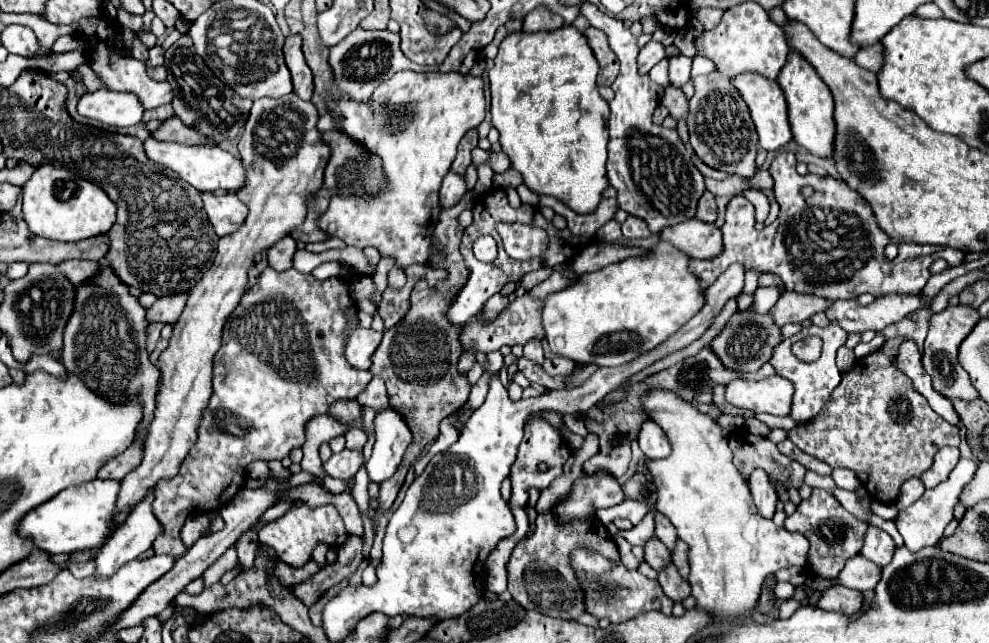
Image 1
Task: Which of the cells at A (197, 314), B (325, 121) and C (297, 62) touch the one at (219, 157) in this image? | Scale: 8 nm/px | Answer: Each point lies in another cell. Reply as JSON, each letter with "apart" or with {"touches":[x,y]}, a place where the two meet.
{"A":{"touches":[244,173]},"B":"apart","C":"apart"}

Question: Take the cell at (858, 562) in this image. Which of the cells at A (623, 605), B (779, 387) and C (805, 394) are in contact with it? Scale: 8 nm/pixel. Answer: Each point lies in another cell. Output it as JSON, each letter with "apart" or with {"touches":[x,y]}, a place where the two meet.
{"A":"apart","B":"apart","C":"apart"}

